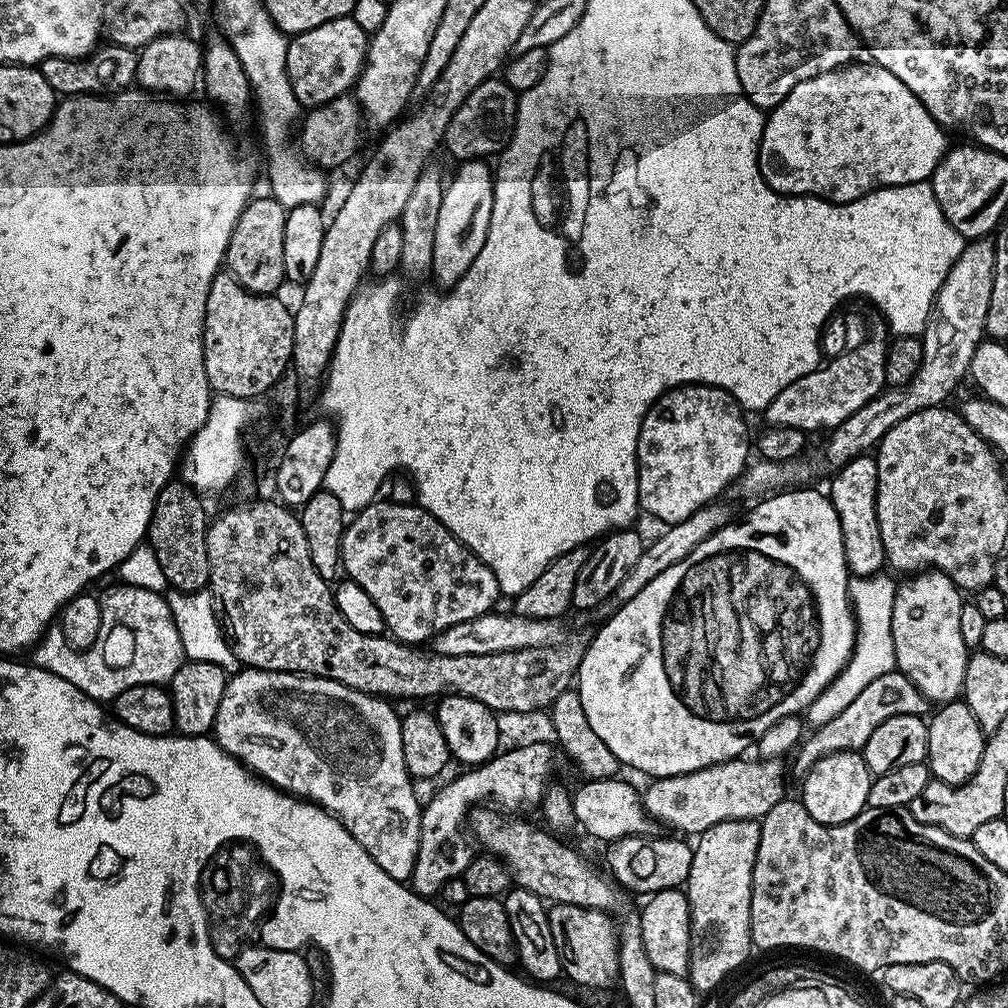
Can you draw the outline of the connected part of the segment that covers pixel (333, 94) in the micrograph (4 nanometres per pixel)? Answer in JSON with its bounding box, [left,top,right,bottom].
[286,16,369,109]

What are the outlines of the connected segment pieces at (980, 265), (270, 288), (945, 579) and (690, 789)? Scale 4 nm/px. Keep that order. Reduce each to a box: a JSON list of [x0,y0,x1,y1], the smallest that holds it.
[[736,238,995,498],[226,194,288,296],[893,570,970,706],[641,757,785,836]]

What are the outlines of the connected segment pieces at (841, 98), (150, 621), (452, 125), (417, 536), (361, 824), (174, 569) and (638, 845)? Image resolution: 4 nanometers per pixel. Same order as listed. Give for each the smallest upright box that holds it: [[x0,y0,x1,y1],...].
[[760,62,950,204],[32,587,186,702],[443,78,518,162],[340,498,502,646],[214,667,422,882],[146,480,210,592],[604,834,693,898]]

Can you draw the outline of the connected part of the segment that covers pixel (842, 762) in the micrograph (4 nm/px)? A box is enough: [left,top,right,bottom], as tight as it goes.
[802,752,873,824]

